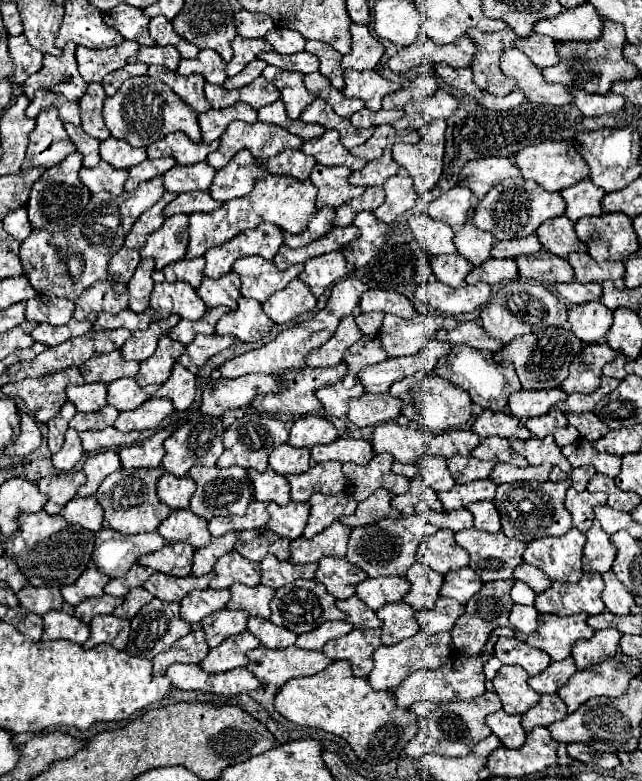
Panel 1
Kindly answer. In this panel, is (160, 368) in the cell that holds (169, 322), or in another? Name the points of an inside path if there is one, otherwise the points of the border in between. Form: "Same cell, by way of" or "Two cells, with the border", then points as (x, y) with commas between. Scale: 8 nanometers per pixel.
Two cells, with the border (139, 364), (142, 361), (148, 359), (148, 357), (152, 357), (152, 355), (154, 355), (157, 349), (158, 339), (160, 339), (162, 335), (168, 334)

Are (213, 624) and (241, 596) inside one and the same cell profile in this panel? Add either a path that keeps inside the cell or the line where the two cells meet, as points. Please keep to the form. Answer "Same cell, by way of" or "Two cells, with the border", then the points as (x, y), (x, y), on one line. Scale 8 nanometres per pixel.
Two cells, with the border (226, 608), (247, 611), (251, 616)

